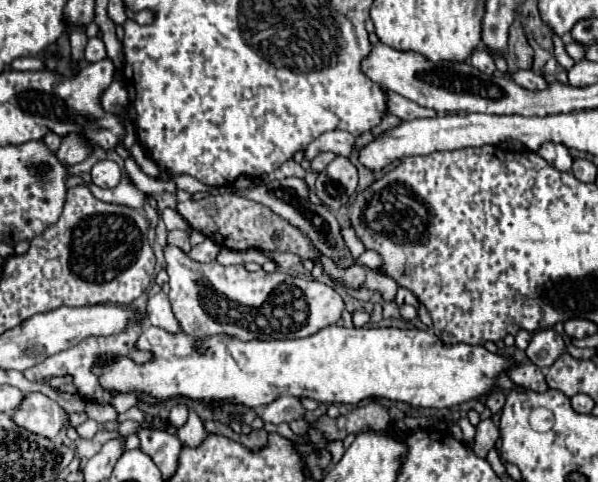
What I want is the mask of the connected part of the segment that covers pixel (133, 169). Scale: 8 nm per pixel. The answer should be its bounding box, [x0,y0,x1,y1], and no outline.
[125,157,177,195]

